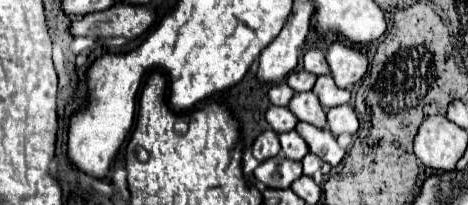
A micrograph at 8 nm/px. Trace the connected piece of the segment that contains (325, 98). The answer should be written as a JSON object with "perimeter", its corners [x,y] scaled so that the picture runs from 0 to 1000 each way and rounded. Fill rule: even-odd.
{"perimeter":[[[701,361],[701,371],[684,371],[675,420],[671,420],[671,449],[679,459],[684,498],[692,527],[709,527],[709,517],[722,517],[722,507],[739,507],[748,498],[748,449],[744,439],[731,439],[714,410],[714,380]]]}

